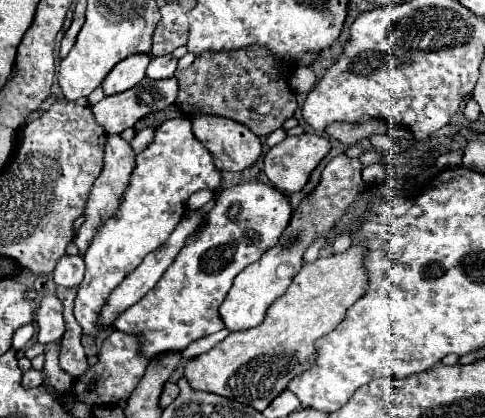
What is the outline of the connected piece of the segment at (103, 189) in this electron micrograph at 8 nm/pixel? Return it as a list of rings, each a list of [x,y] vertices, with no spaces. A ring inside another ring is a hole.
[[[108,136],[108,142],[106,142],[106,154],[104,154],[104,168],[100,172],[100,176],[96,178],[94,186],[92,186],[92,192],[90,192],[90,198],[88,198],[88,204],[86,204],[86,222],[82,224],[82,228],[76,232],[76,246],[80,248],[80,254],[86,252],[86,248],[90,246],[90,240],[92,236],[96,234],[98,226],[102,226],[102,222],[106,222],[106,218],[110,218],[110,214],[114,214],[114,210],[118,208],[120,200],[122,200],[122,194],[128,186],[128,180],[130,180],[130,174],[134,170],[134,152],[130,148],[130,144],[126,140],[122,140],[120,136]]]

